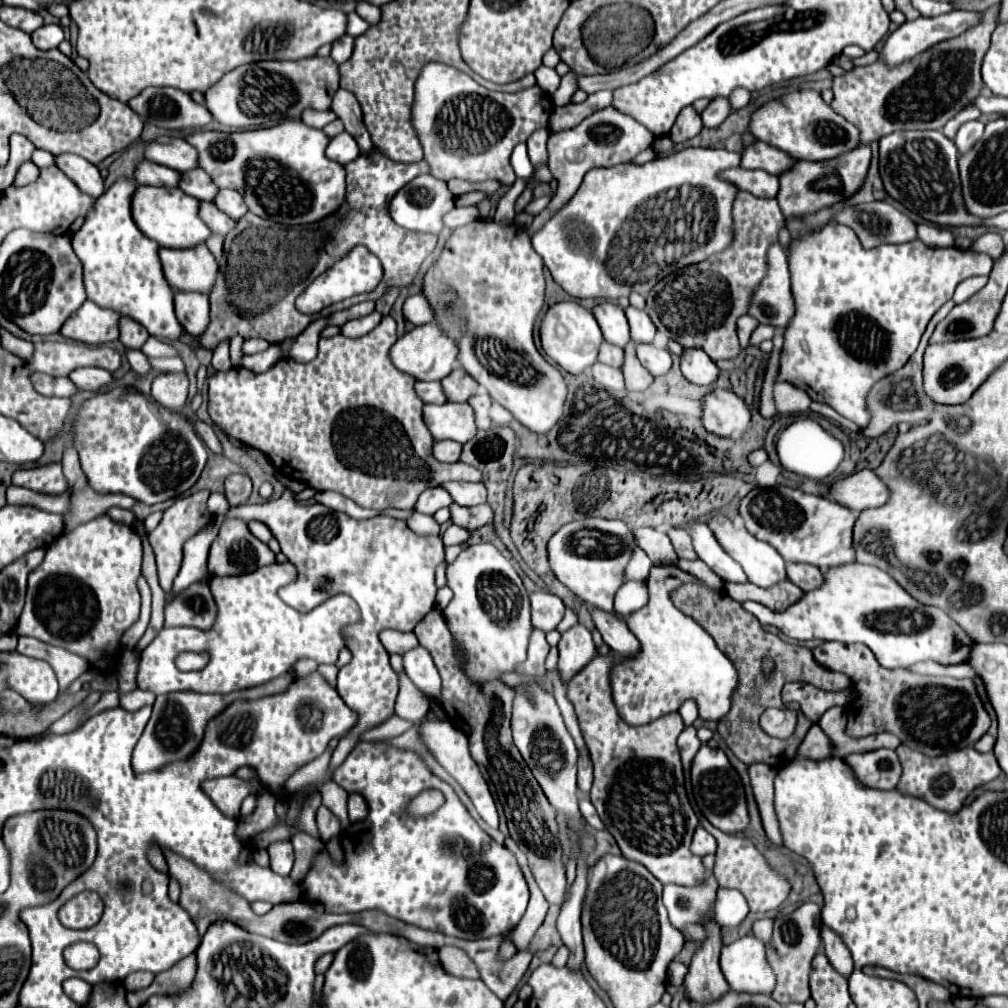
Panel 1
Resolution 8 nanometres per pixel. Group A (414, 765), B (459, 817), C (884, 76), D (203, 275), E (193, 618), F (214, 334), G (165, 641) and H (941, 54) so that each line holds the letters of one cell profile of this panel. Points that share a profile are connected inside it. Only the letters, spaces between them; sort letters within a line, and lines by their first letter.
A B
C H
D
E
F
G

